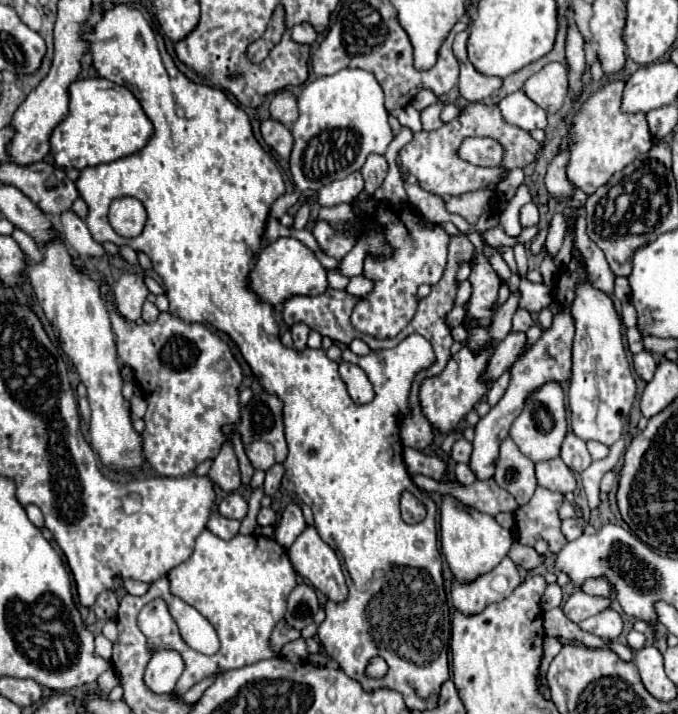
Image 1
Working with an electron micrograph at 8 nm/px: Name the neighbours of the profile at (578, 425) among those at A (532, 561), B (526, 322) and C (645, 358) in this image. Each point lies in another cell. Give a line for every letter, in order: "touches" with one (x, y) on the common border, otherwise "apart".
A: apart
B: apart
C: touches (631, 365)

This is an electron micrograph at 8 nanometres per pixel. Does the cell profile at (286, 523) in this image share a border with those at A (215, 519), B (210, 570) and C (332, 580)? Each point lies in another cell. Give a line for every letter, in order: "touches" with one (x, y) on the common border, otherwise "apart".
A: apart
B: touches (280, 544)
C: touches (297, 537)

